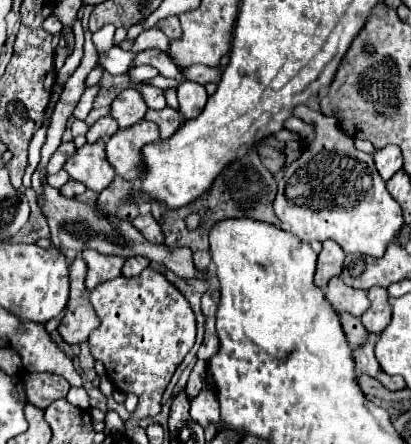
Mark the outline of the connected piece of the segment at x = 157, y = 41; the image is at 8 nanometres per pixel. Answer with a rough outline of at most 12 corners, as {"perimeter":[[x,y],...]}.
{"perimeter":[[159,28],[139,34],[131,50],[167,52],[169,38]]}

